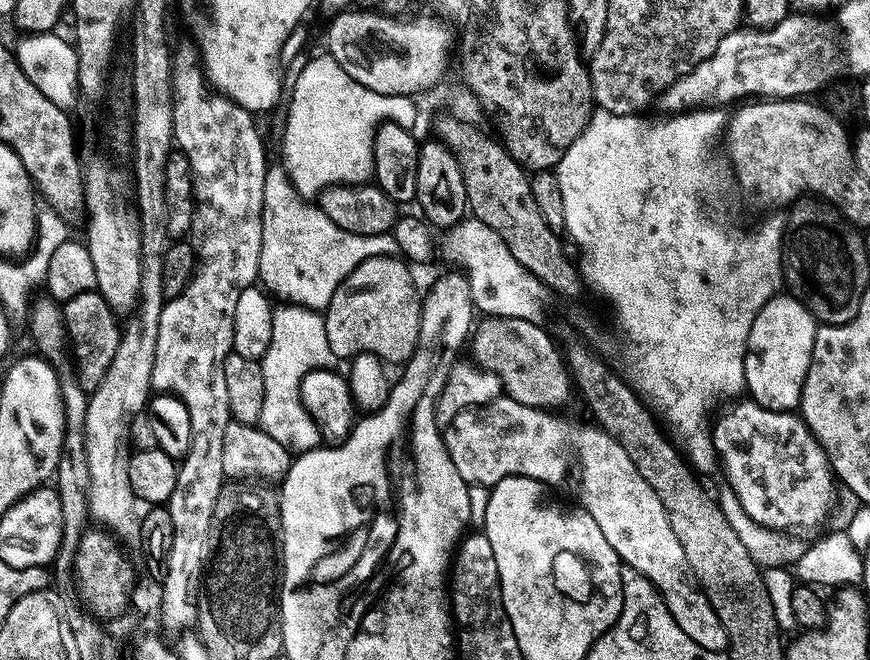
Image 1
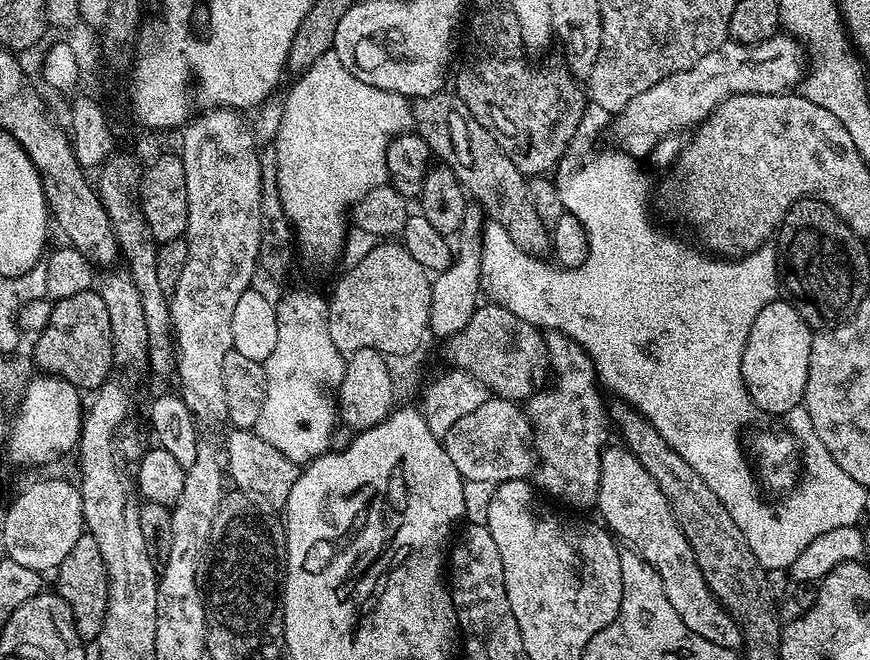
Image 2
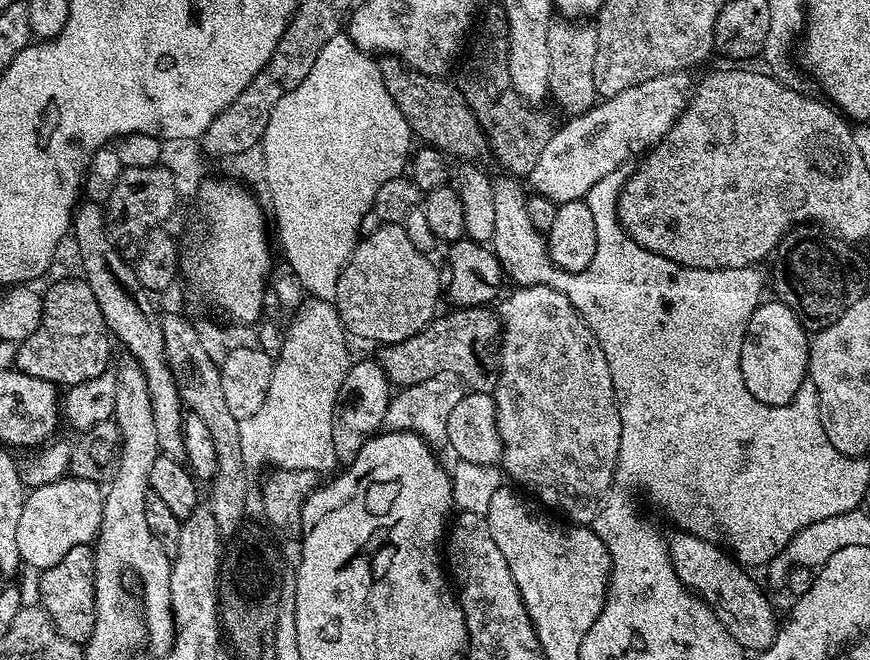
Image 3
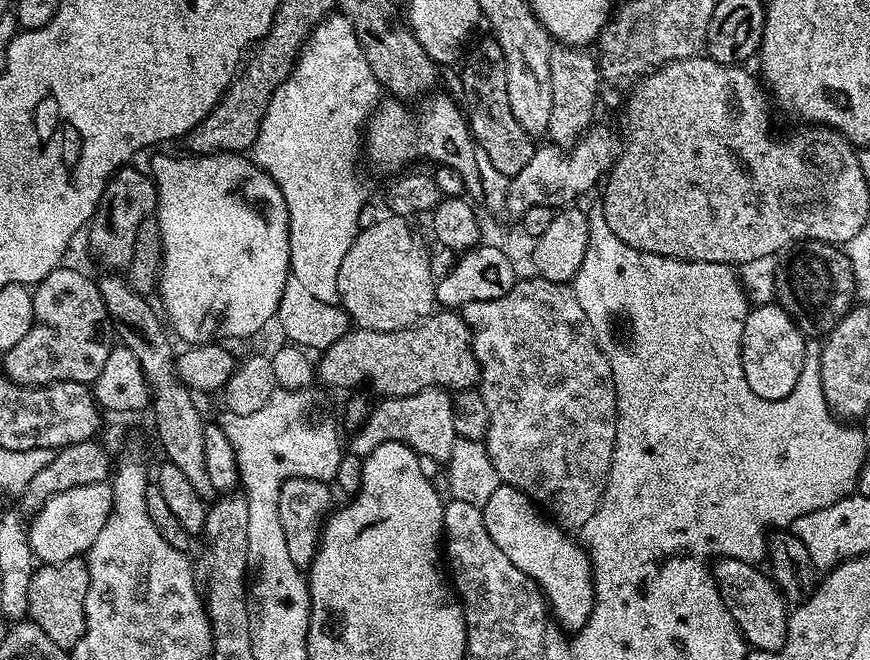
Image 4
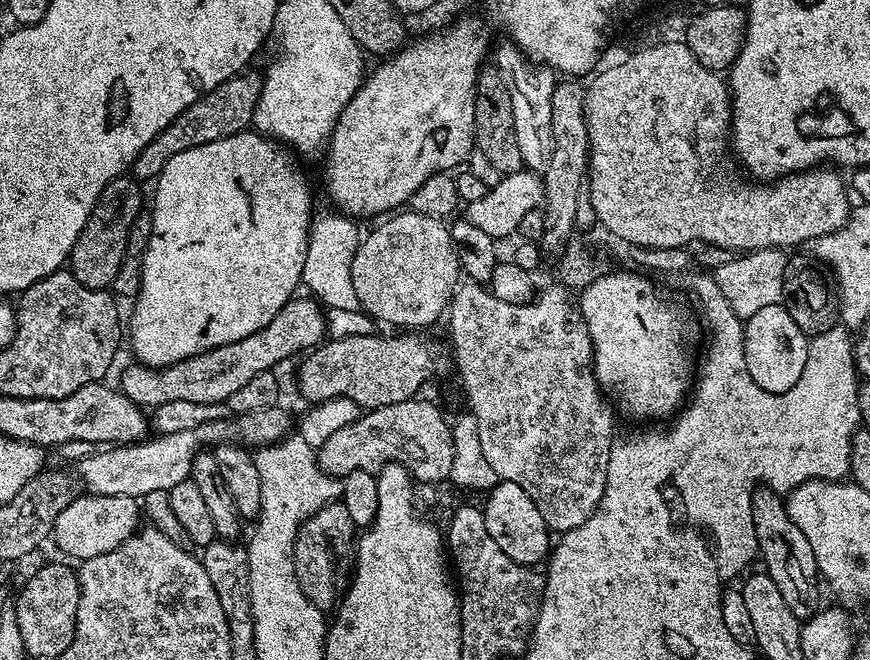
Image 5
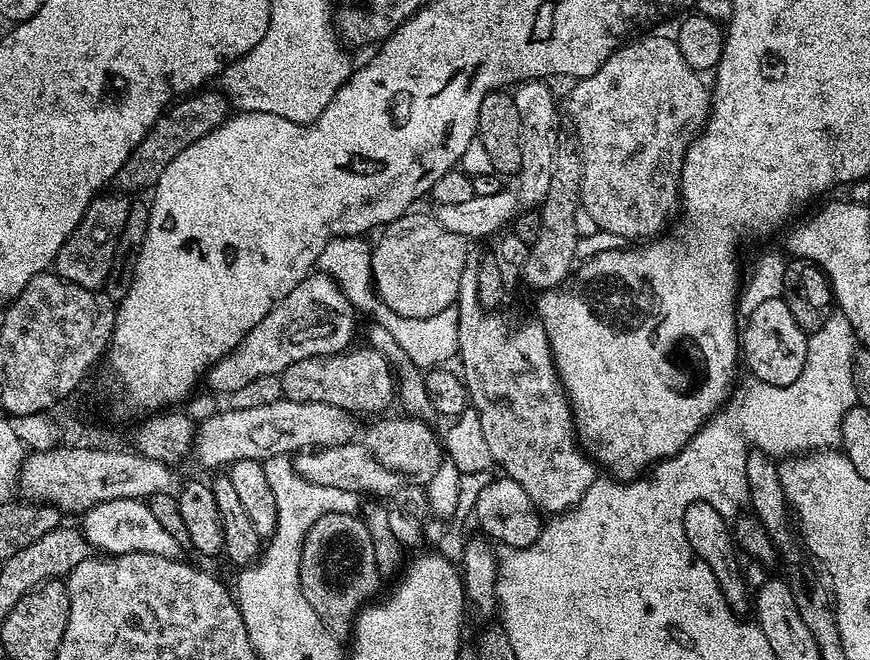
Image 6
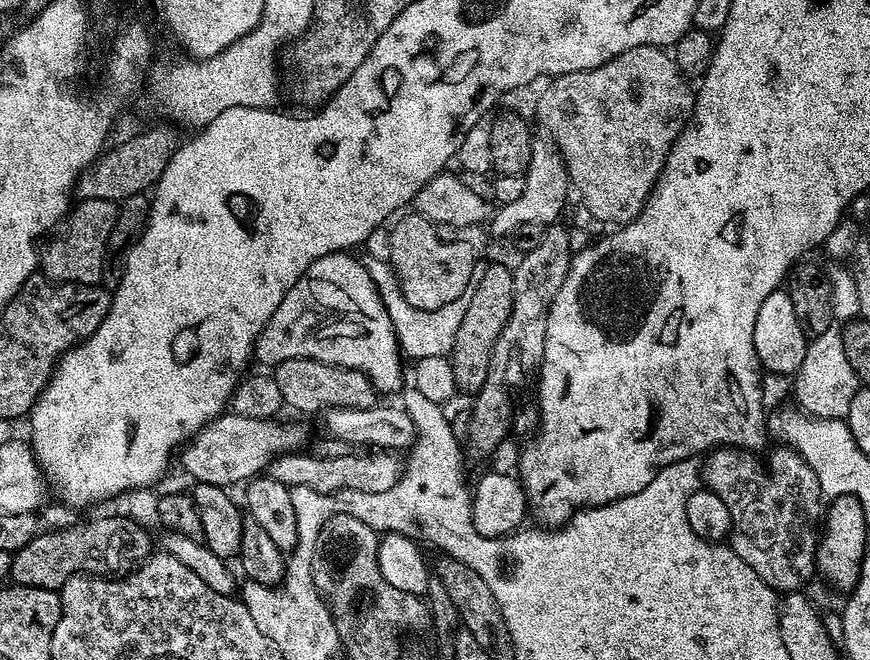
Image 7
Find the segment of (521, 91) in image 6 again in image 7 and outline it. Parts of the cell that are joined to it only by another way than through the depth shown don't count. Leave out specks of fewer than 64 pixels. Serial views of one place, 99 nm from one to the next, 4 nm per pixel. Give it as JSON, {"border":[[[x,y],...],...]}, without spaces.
{"border":[[[537,139],[530,150],[530,162],[523,174],[526,187],[522,190],[521,196],[514,202],[499,205],[491,217],[490,225],[492,224],[492,232],[496,236],[508,238],[514,230],[518,230],[518,226],[530,222],[547,226],[561,219],[564,203],[568,200],[568,192],[570,193],[568,168],[564,165],[558,146],[553,144],[551,139],[543,139]]]}

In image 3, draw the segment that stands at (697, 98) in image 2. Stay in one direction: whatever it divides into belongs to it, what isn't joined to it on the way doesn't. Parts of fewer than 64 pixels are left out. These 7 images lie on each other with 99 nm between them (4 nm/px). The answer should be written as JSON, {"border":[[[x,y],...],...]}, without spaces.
{"border":[[[681,70],[650,78],[630,90],[622,90],[622,94],[601,99],[580,116],[565,119],[565,124],[561,128],[559,125],[550,142],[546,142],[538,166],[528,173],[527,187],[532,187],[535,195],[550,198],[558,206],[584,200],[594,182],[602,182],[602,178],[611,172],[620,172],[627,160],[635,161],[647,153],[672,129],[691,97],[689,76],[687,71]]]}

